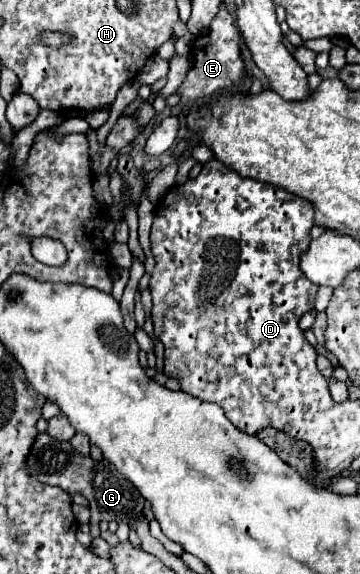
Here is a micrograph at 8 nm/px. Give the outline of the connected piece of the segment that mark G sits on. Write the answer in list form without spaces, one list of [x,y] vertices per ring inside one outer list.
[[[47,433],[37,435],[37,439],[31,445],[31,451],[27,455],[25,469],[29,471],[31,477],[39,479],[41,483],[57,485],[67,493],[85,495],[91,503],[89,525],[99,523],[99,521],[127,521],[129,523],[137,513],[143,511],[143,505],[145,505],[145,499],[141,497],[141,493],[129,481],[125,481],[125,477],[121,477],[117,473],[117,469],[113,469],[113,465],[109,465],[109,461],[103,459],[103,461],[95,463],[91,457],[79,455],[71,447],[71,443],[55,441]]]

